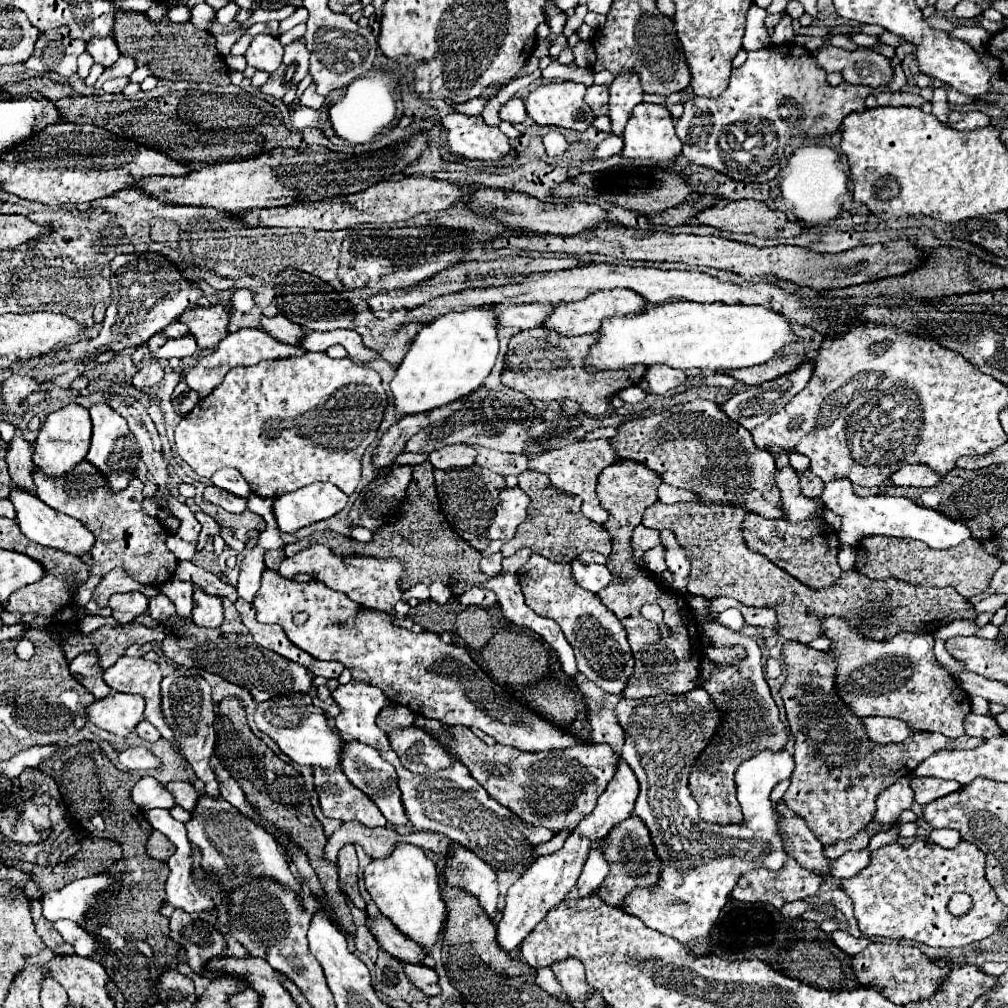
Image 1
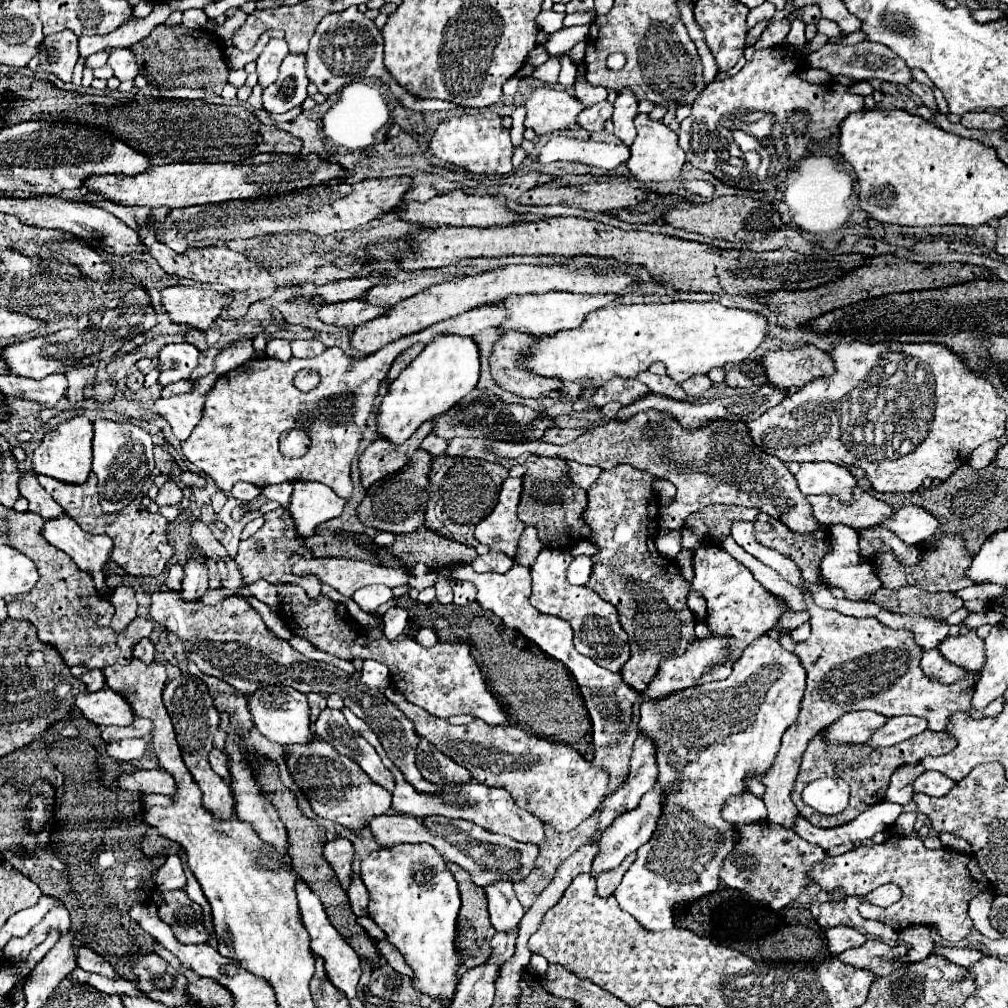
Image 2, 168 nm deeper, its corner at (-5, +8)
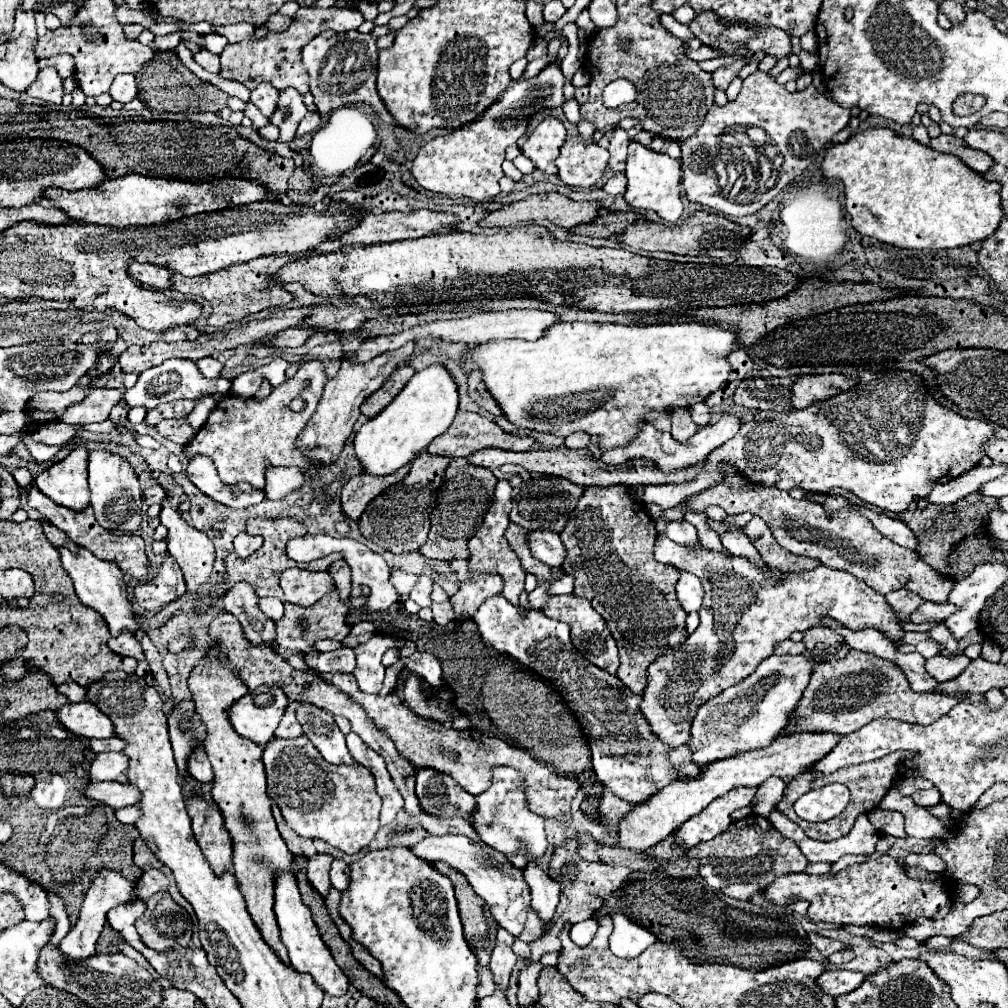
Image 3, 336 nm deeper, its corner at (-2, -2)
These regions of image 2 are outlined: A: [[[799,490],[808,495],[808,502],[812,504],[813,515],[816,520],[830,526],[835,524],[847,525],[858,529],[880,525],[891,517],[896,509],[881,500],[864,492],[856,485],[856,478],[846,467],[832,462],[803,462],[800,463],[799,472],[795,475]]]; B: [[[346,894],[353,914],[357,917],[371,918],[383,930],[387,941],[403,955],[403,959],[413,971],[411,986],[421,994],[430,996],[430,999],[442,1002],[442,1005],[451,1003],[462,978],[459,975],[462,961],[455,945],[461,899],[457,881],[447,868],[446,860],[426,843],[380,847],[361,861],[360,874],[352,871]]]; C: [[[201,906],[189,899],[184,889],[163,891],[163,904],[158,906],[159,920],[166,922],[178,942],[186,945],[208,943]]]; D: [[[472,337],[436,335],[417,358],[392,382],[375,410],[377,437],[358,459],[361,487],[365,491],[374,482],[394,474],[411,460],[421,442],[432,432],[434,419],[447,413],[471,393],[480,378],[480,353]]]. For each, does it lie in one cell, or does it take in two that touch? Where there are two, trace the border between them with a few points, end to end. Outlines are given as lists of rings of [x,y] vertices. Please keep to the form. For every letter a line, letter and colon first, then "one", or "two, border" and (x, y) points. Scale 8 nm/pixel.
A: two, border (856, 485), (851, 490), (851, 498), (847, 502), (843, 502), (831, 493), (808, 495)
B: two, border (360, 874), (360, 880), (365, 886), (368, 896), (368, 915)
C: one
D: two, border (433, 421), (424, 421), (402, 444), (395, 444), (387, 439), (378, 438)

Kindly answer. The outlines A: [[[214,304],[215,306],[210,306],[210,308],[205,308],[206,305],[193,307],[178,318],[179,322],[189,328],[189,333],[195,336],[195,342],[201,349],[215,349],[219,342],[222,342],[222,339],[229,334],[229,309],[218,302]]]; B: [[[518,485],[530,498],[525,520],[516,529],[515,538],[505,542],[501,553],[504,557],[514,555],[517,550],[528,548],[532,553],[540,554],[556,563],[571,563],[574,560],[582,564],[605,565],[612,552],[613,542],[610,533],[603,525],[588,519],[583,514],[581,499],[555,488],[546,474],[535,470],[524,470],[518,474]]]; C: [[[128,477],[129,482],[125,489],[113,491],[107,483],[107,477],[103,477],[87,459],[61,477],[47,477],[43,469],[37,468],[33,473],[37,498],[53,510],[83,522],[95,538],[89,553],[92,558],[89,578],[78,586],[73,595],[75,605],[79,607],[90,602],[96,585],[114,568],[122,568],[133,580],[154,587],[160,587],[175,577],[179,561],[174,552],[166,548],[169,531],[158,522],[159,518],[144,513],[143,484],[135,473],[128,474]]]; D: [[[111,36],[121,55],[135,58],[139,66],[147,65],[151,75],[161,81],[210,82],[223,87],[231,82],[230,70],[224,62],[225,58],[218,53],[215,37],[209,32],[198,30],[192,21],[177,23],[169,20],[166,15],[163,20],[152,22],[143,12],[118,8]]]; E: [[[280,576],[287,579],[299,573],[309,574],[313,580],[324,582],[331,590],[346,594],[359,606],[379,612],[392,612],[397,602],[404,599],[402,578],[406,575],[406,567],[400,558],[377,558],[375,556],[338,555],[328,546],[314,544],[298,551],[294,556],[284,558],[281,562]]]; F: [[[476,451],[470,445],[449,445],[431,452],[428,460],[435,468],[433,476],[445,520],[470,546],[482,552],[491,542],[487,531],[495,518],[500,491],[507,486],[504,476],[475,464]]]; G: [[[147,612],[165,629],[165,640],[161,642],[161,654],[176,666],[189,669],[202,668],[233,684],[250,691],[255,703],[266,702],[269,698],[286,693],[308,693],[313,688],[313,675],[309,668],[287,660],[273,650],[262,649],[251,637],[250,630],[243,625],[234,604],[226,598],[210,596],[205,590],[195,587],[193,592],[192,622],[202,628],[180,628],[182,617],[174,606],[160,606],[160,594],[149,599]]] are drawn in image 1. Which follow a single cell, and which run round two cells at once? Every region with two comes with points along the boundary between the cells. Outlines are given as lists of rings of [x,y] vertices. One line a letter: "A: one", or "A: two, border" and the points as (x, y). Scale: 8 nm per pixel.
A: one
B: two, border (606, 557), (598, 551), (586, 550), (577, 558)
C: one
D: one
E: one
F: two, border (474, 464), (463, 467), (455, 466), (447, 469), (435, 469)
G: two, border (222, 598), (223, 618), (221, 624), (216, 628)

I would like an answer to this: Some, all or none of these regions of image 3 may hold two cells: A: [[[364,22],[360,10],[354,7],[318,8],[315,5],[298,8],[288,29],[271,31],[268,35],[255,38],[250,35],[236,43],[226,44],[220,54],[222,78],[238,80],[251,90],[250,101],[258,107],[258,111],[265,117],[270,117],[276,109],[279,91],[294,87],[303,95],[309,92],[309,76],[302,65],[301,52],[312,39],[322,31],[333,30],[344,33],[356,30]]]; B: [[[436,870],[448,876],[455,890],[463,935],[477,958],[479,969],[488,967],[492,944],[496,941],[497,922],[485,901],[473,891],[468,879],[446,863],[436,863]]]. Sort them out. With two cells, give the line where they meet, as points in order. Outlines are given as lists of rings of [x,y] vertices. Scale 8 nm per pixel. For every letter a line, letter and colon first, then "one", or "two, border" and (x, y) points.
A: two, border (252, 90), (262, 80), (268, 80), (279, 90)
B: one

